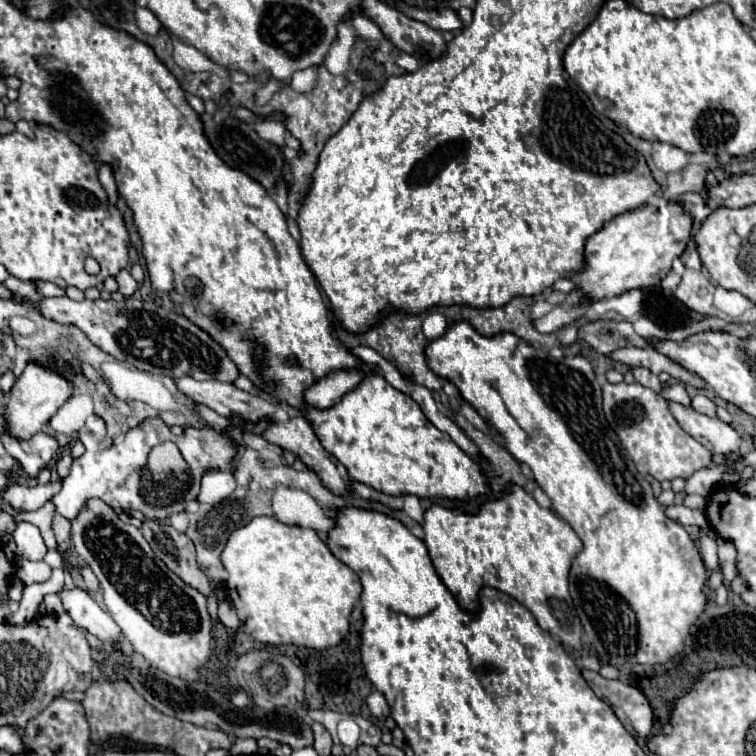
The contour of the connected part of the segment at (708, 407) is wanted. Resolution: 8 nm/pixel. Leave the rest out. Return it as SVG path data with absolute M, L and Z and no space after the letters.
M696 394L696 396L692 398L692 408L694 408L696 412L700 412L700 414L716 416L716 404L714 404L710 398L702 396L702 394Z

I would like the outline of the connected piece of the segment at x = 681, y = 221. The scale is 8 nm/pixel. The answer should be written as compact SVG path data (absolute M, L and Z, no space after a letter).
M664 200L660 206L650 206L650 204L638 206L634 210L628 210L624 214L612 218L610 222L606 222L602 226L602 230L598 230L594 236L590 236L586 240L586 268L584 268L584 272L572 274L570 278L576 282L576 288L582 290L584 296L590 300L604 300L604 298L622 294L632 288L656 286L656 284L660 284L662 278L666 278L666 274L672 268L672 262L676 258L680 258L682 252L686 250L690 232L692 232L692 214L686 212L684 204Z

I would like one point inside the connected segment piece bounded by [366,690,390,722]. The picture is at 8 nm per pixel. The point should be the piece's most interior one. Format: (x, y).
(376, 702)

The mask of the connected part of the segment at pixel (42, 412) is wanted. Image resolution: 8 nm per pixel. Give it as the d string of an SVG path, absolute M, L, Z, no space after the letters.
M28 364L18 382L12 386L8 394L8 406L6 406L6 424L8 434L18 440L28 440L30 436L38 434L46 428L50 416L72 396L72 386L68 380L64 380L54 370L44 370L38 364Z

